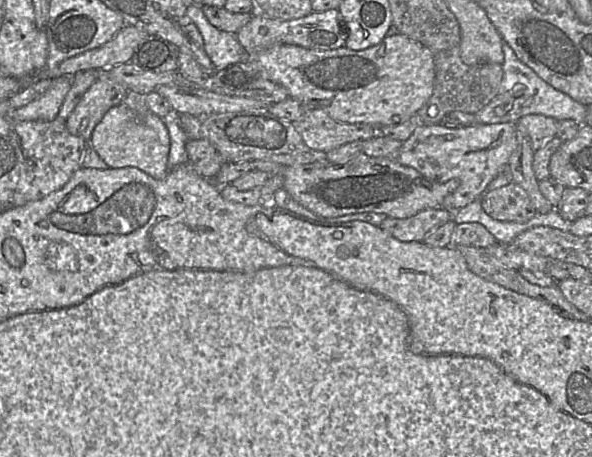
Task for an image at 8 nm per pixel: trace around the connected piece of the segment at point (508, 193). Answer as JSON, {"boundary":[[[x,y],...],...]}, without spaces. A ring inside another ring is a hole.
{"boundary":[[[518,184],[487,190],[481,197],[483,210],[500,221],[524,223],[538,213],[528,193]]]}

